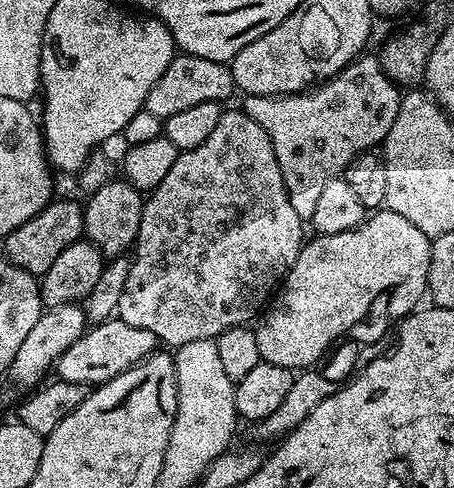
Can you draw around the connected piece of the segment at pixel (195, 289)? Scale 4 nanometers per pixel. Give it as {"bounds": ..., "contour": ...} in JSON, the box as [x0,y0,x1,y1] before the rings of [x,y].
{"bounds":[116,108,303,348],"contour":[[[241,108],[226,109],[221,115],[219,125],[211,131],[211,136],[207,136],[207,140],[203,140],[203,144],[199,144],[199,148],[180,151],[175,165],[171,167],[171,172],[163,176],[163,184],[152,190],[144,199],[144,203],[137,240],[133,243],[131,251],[127,284],[123,288],[123,296],[119,296],[116,317],[123,319],[127,324],[132,324],[135,328],[143,328],[151,332],[157,337],[158,343],[165,345],[166,342],[171,346],[169,348],[178,348],[190,343],[191,340],[216,339],[223,332],[227,332],[227,328],[252,323],[262,313],[263,307],[270,301],[279,283],[295,264],[303,245],[303,237],[301,238],[303,220],[287,200],[283,172],[279,172],[279,160],[275,160],[275,148],[271,148],[271,140],[267,132],[263,132],[263,128],[259,128],[259,124],[255,124],[255,120],[251,120],[251,116],[247,116]]]}

